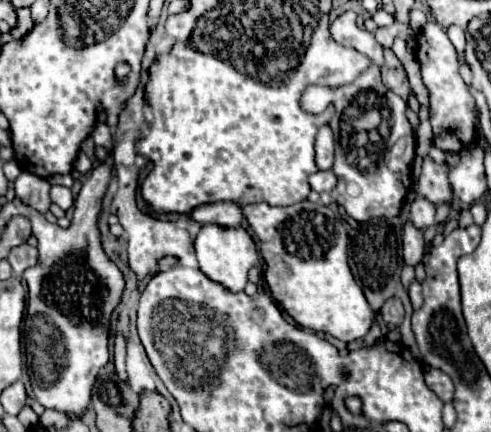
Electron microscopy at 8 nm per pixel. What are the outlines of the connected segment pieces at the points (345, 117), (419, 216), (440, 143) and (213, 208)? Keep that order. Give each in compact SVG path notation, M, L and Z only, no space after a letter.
M345 11L331 23L333 39L351 47L359 53L365 53L371 59L367 71L363 71L353 83L341 87L321 87L307 89L303 93L303 109L309 113L325 111L327 105L335 107L335 115L331 119L331 129L335 133L335 165L333 173L339 183L331 191L335 203L345 207L345 211L359 223L369 217L395 217L401 211L403 199L411 187L411 161L415 157L415 131L405 117L405 101L389 91L381 83L381 65L383 65L383 47L375 41L375 37L355 23L357 15L353 11Z
M415 197L409 217L415 223L415 227L425 231L427 227L435 225L435 211L437 211L437 205L431 205L431 201L427 201L427 197Z
M429 21L421 29L419 39L417 39L415 57L421 65L423 83L429 91L429 119L431 119L431 127L433 127L433 143L443 151L459 153L461 149L469 147L475 139L475 125L473 125L475 101L459 75L457 53L441 25Z
M209 203L209 205L201 205L191 213L191 219L207 225L219 225L223 229L235 229L241 225L243 217L241 217L241 207L235 203Z

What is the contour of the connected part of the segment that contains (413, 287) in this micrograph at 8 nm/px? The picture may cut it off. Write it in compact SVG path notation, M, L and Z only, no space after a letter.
M417 279L409 285L409 298L414 311L418 310L423 305L422 286Z

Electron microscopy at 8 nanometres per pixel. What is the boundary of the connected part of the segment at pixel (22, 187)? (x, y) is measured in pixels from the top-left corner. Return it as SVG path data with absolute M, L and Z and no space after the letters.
M21 171L21 175L15 179L17 197L41 213L45 213L51 205L49 189L51 189L51 185L47 183L47 179L35 177L35 173Z

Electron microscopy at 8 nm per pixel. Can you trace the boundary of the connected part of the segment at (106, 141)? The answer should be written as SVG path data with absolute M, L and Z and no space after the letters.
M97 121L91 137L93 137L95 145L101 145L101 147L105 147L107 151L113 151L113 145L115 145L115 143L113 143L113 133L111 133L111 129L109 129L107 123Z

